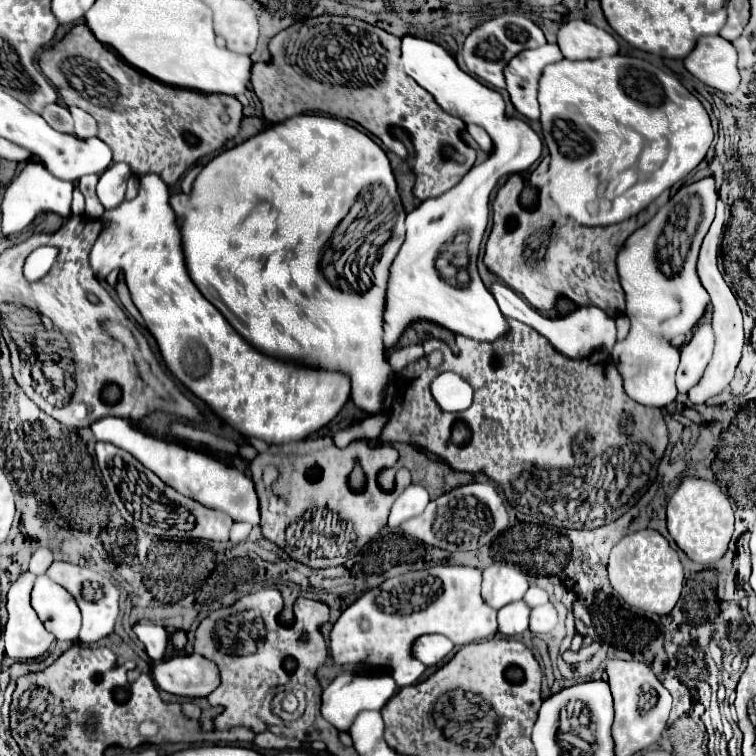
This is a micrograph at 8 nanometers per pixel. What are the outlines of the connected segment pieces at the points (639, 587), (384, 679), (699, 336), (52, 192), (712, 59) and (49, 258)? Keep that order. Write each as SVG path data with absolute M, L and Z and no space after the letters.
M639 530L625 536L609 556L609 582L633 608L665 616L677 604L683 590L683 566L677 552L657 530Z
M343 672L323 690L323 706L321 714L327 722L331 722L337 730L345 732L353 724L355 716L363 710L381 710L387 700L397 692L397 684L391 676L359 676L351 672Z
M699 324L693 338L681 346L681 364L677 368L677 390L687 392L703 376L705 366L713 354L713 328L711 324Z
M29 162L25 166L25 172L21 172L5 190L3 202L1 202L1 226L3 232L19 232L19 226L25 226L25 222L31 222L39 212L55 212L63 218L71 214L71 194L73 184L65 180L57 180L43 164Z
M703 36L693 52L685 58L685 68L703 84L725 94L739 88L737 52L721 36Z
M42 246L35 249L25 261L25 278L27 280L39 280L45 276L57 256L57 248Z

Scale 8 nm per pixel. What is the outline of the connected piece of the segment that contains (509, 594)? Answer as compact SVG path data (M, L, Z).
M499 562L483 570L481 596L495 610L503 608L509 602L521 600L527 588L529 588L527 574L515 564Z

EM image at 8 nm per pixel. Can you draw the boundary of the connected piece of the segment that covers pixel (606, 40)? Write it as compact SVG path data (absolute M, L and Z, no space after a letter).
M567 20L557 34L557 44L567 60L601 58L619 52L619 44L611 34L585 20Z

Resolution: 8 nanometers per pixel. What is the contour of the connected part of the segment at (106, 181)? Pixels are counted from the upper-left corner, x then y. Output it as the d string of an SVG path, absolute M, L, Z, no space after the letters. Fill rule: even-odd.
M111 164L105 174L101 174L97 184L97 198L105 210L117 208L125 200L126 182L131 174L128 164Z

